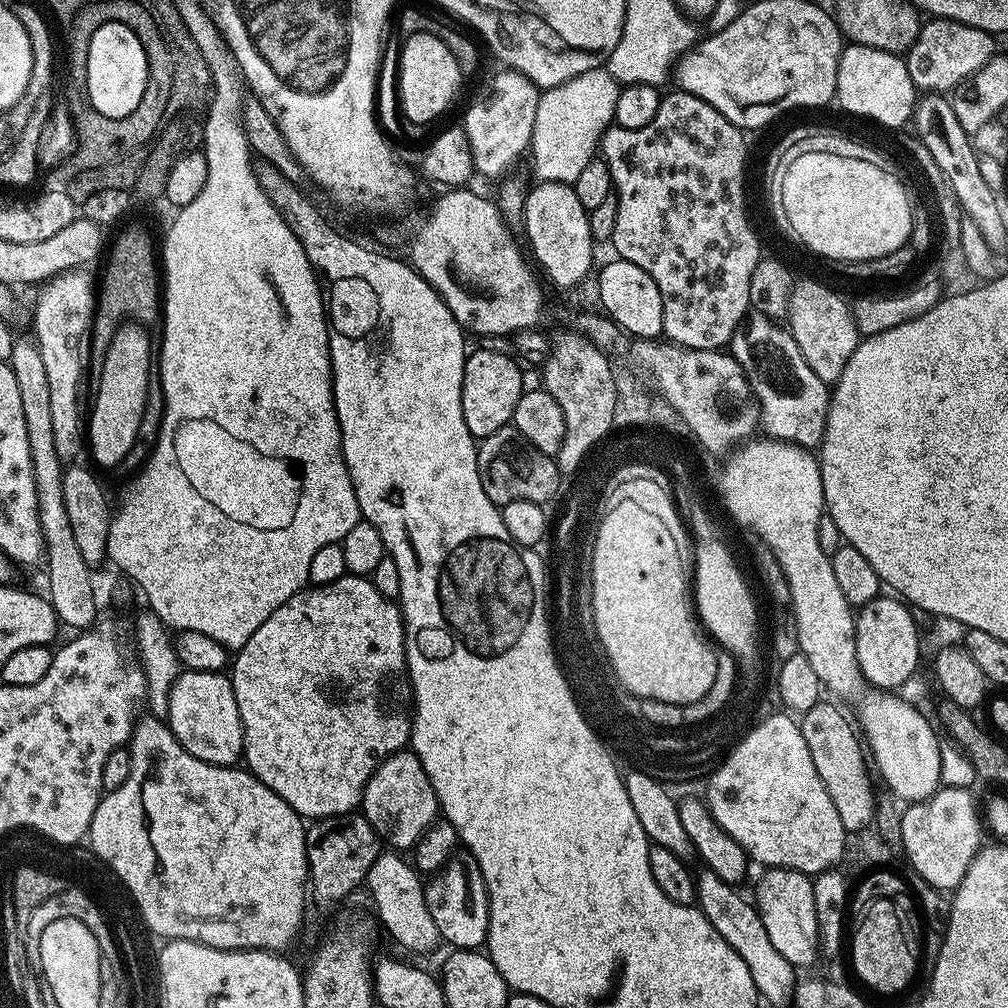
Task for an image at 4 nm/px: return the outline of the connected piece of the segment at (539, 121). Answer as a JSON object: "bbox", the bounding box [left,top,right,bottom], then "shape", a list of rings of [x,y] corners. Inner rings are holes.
{"bbox":[530,66,621,183],"shape":[[[597,66],[541,91],[530,143],[530,152],[536,155],[536,172],[540,180],[575,183],[586,164],[597,155],[598,145],[613,123],[620,90],[621,85],[616,79]]]}

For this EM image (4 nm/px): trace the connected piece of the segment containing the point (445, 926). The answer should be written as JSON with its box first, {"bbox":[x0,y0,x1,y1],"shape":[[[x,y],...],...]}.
{"bbox":[423,854,488,950],"shape":[[[452,854],[440,865],[432,880],[423,885],[426,910],[430,910],[430,918],[434,918],[434,926],[438,926],[438,934],[445,945],[453,944],[456,950],[476,950],[485,943],[488,934],[488,891],[484,888],[482,874],[476,868],[471,855]]]}

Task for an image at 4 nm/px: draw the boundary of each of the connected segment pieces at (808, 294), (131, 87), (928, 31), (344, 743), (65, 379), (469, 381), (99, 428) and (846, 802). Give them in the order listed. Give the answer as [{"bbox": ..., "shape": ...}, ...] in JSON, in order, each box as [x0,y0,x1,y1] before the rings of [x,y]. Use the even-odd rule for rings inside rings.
[{"bbox":[786,279,858,385],"shape":[[[797,279],[788,295],[786,327],[794,342],[798,342],[798,350],[802,350],[806,366],[810,366],[810,370],[814,370],[814,374],[818,374],[825,384],[835,385],[858,343],[849,303],[846,300],[844,302],[834,289],[816,280]]]},{"bbox":[86,22,148,120],"shape":[[[104,22],[88,43],[86,83],[92,105],[111,120],[126,118],[142,102],[148,81],[148,63],[142,42],[126,26]]]},{"bbox":[906,18,997,90],"shape":[[[928,18],[920,25],[911,48],[906,53],[908,73],[920,90],[948,90],[964,78],[975,75],[987,60],[997,53],[993,33],[983,32],[957,20]]]},{"bbox":[230,574,404,818],"shape":[[[345,574],[338,582],[305,587],[303,592],[282,602],[282,606],[250,634],[250,642],[238,649],[231,661],[230,679],[244,728],[243,763],[247,771],[274,790],[274,794],[284,799],[301,818],[348,814],[364,799],[364,786],[382,759],[376,753],[376,738],[372,744],[364,744],[364,736],[336,736],[336,700],[328,704],[328,700],[324,700],[324,688],[328,688],[328,680],[332,680],[332,688],[344,684],[344,656],[348,656],[348,652],[352,652],[356,660],[360,660],[360,656],[380,660],[384,636],[404,636],[399,607],[378,594],[369,577]]]},{"bbox":[34,270,97,384],"shape":[[[64,270],[64,282],[58,282],[46,290],[42,302],[34,302],[36,312],[37,343],[44,362],[50,362],[46,370],[50,370],[50,384],[72,384],[81,381],[82,369],[86,357],[78,354],[80,342],[78,338],[92,338],[92,318],[96,310],[97,293],[94,291],[94,280],[87,276],[84,270]],[[50,300],[50,302],[48,302]],[[58,360],[60,364],[54,364]],[[68,362],[68,366],[64,364]]]},{"bbox":[462,348,523,438],"shape":[[[484,348],[465,359],[462,414],[472,436],[483,438],[505,427],[511,421],[516,403],[523,395],[521,365],[516,365],[506,353]]]},{"bbox":[86,323,154,468],"shape":[[[121,323],[112,336],[106,350],[106,362],[102,366],[100,388],[96,392],[96,405],[92,417],[87,417],[86,444],[92,447],[92,456],[104,468],[120,464],[128,451],[138,444],[139,424],[146,406],[148,379],[151,372],[151,354],[154,344],[144,328],[136,324]],[[89,424],[89,428],[88,428]]]},{"bbox":[798,702,876,833],"shape":[[[821,702],[810,706],[810,710],[799,717],[798,723],[802,738],[806,738],[806,746],[810,749],[810,758],[814,758],[814,770],[818,770],[818,778],[822,778],[826,794],[830,794],[830,802],[834,802],[838,818],[842,818],[845,833],[859,832],[861,828],[873,823],[872,815],[876,812],[876,792],[872,789],[873,773],[870,771],[865,745],[853,721],[851,724],[847,714],[839,708],[841,705],[836,704]]]}]

